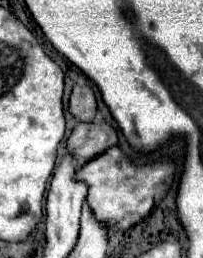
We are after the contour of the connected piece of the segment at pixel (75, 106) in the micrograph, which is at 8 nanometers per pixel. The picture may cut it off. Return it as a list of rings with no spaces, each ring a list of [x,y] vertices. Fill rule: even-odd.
[[[75,85],[71,91],[69,99],[69,111],[79,119],[79,121],[93,121],[95,111],[97,111],[97,99],[95,91],[91,85]]]

